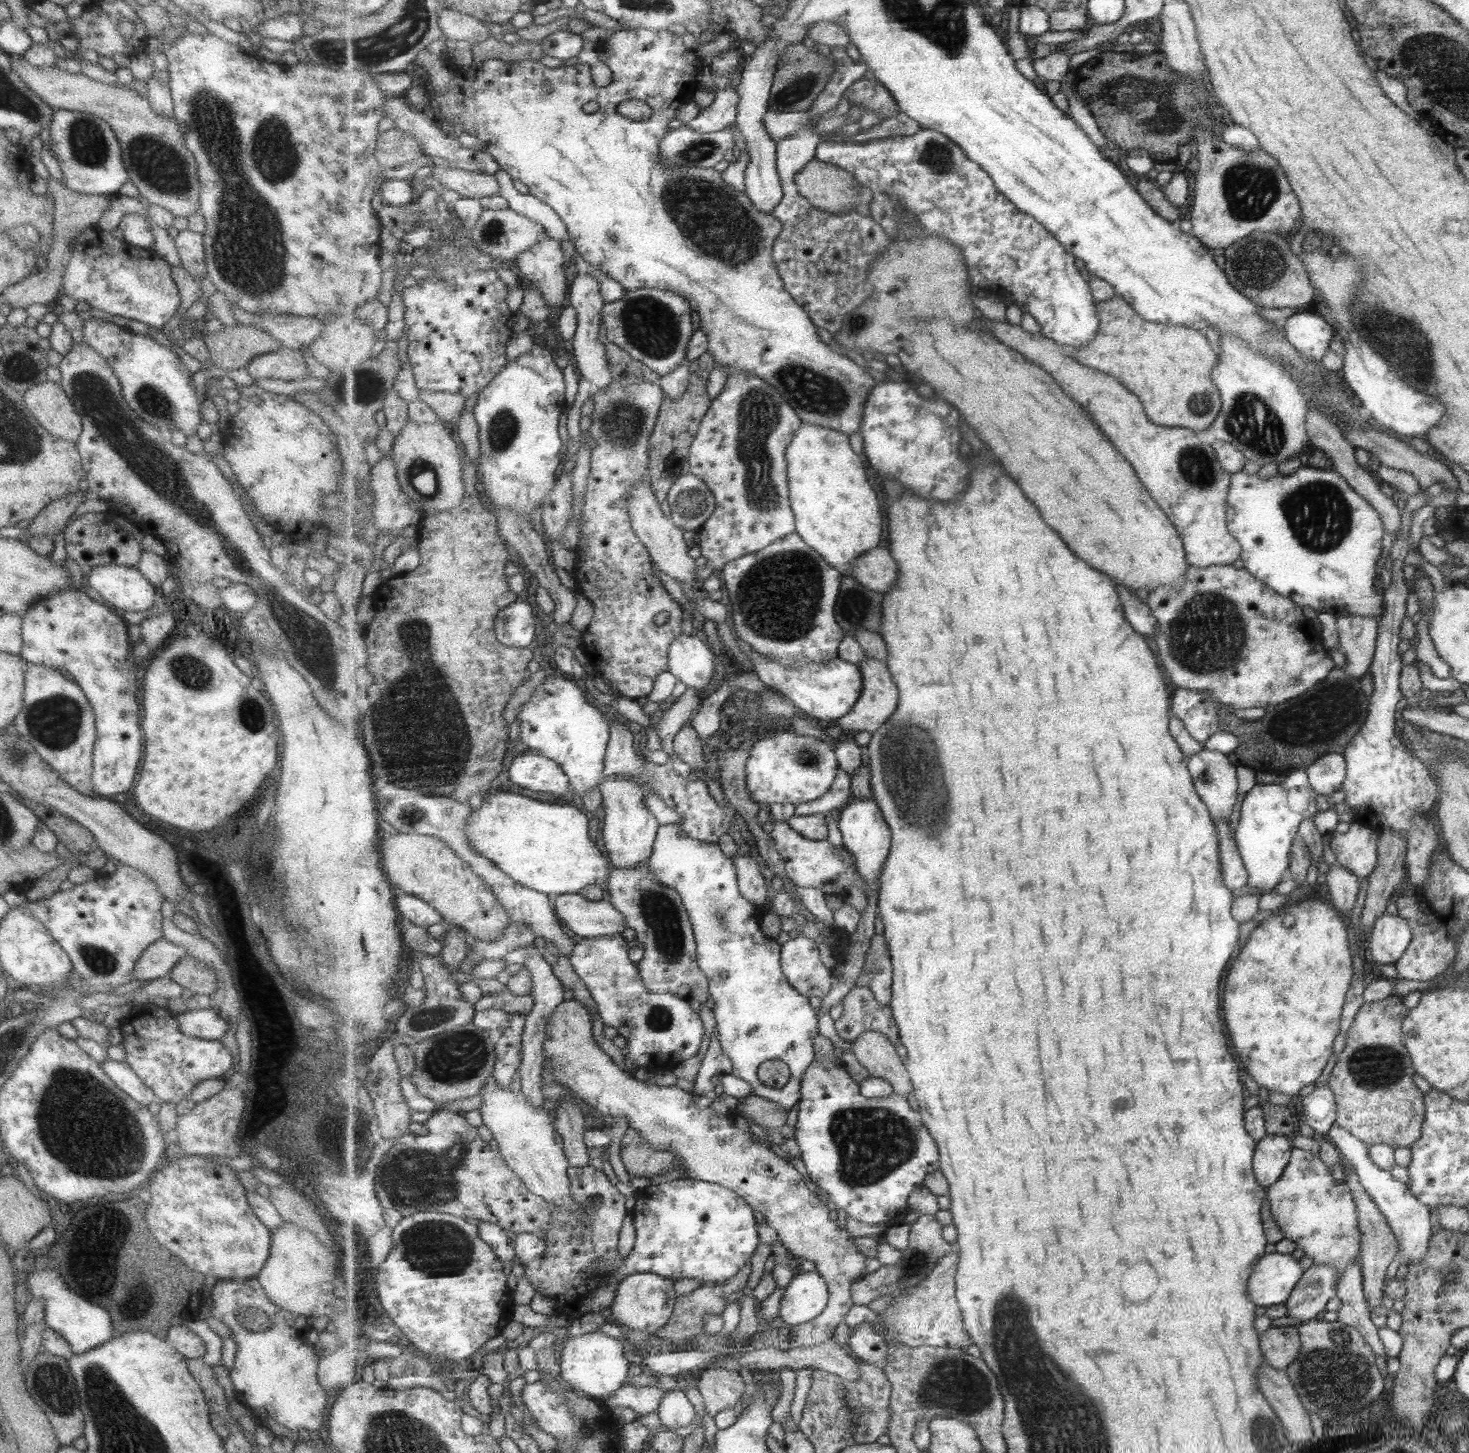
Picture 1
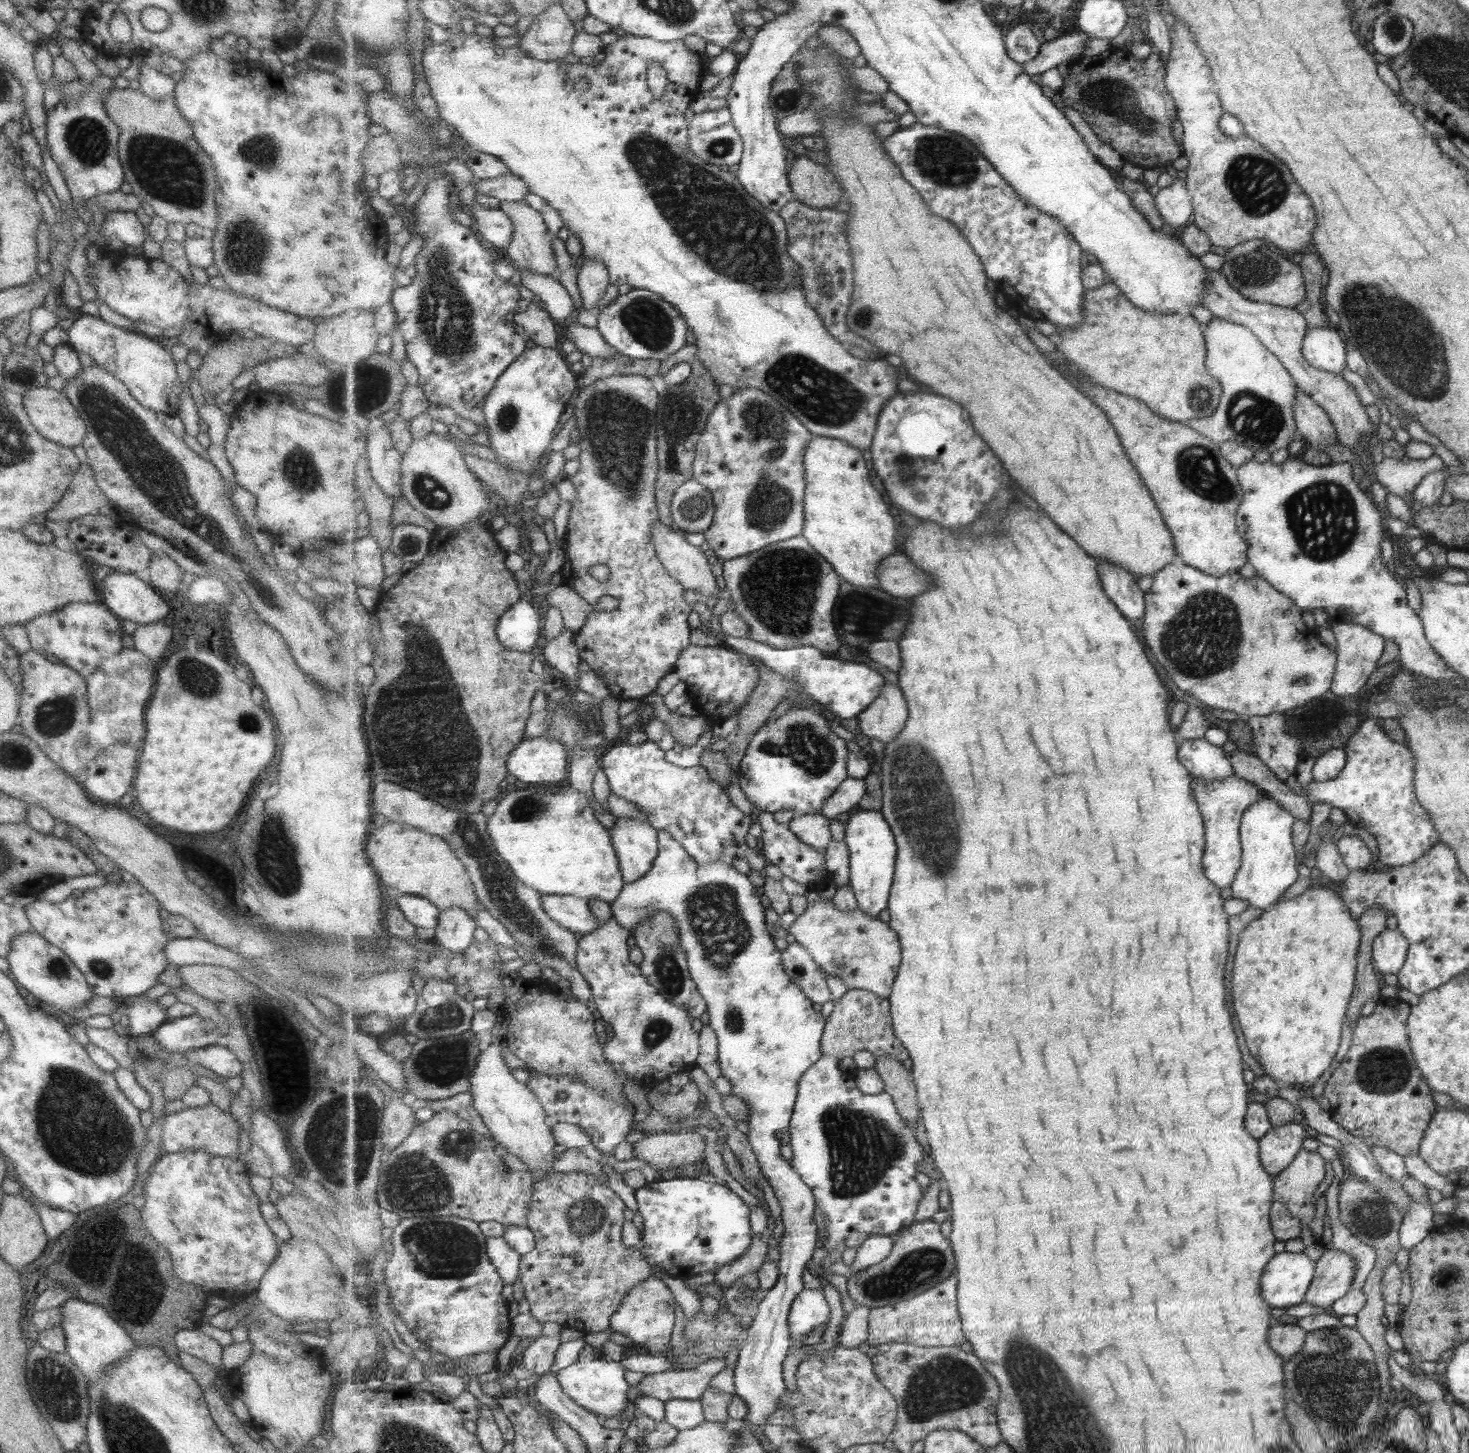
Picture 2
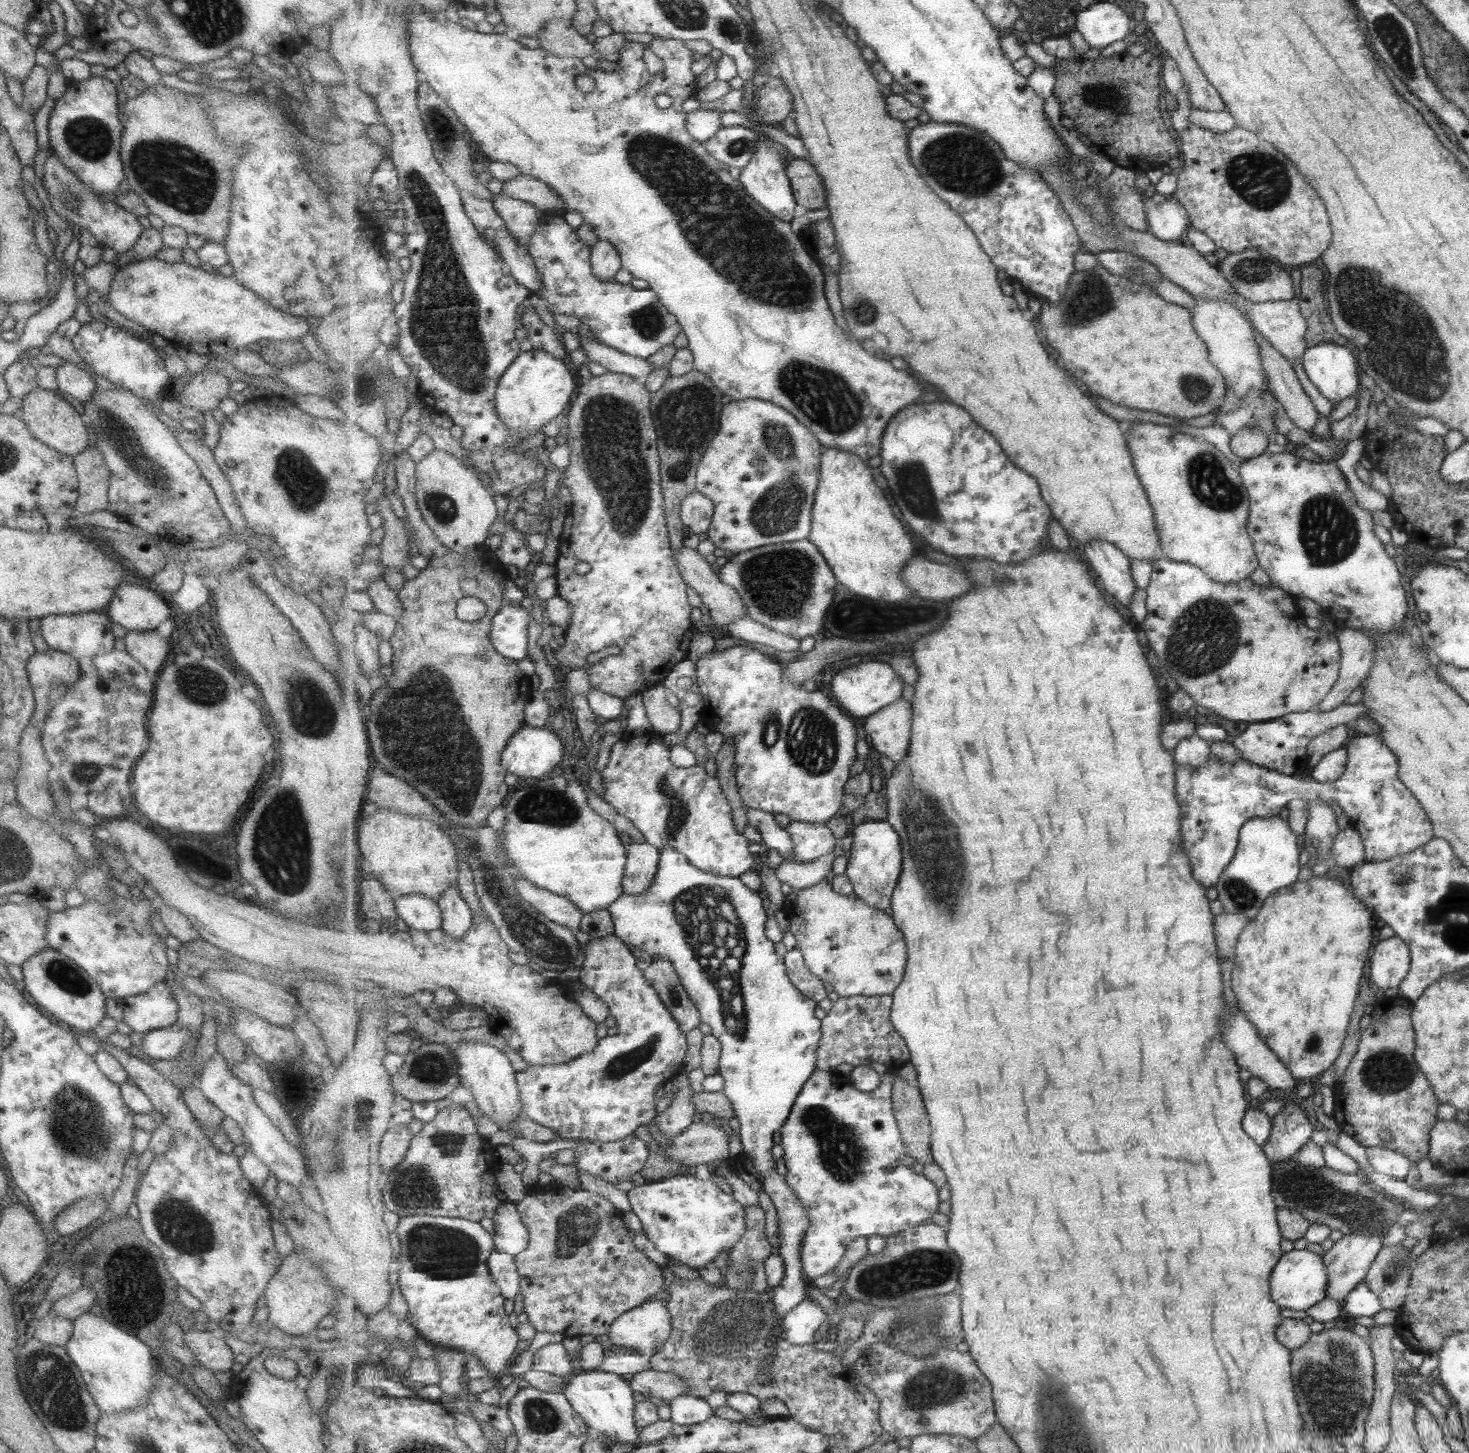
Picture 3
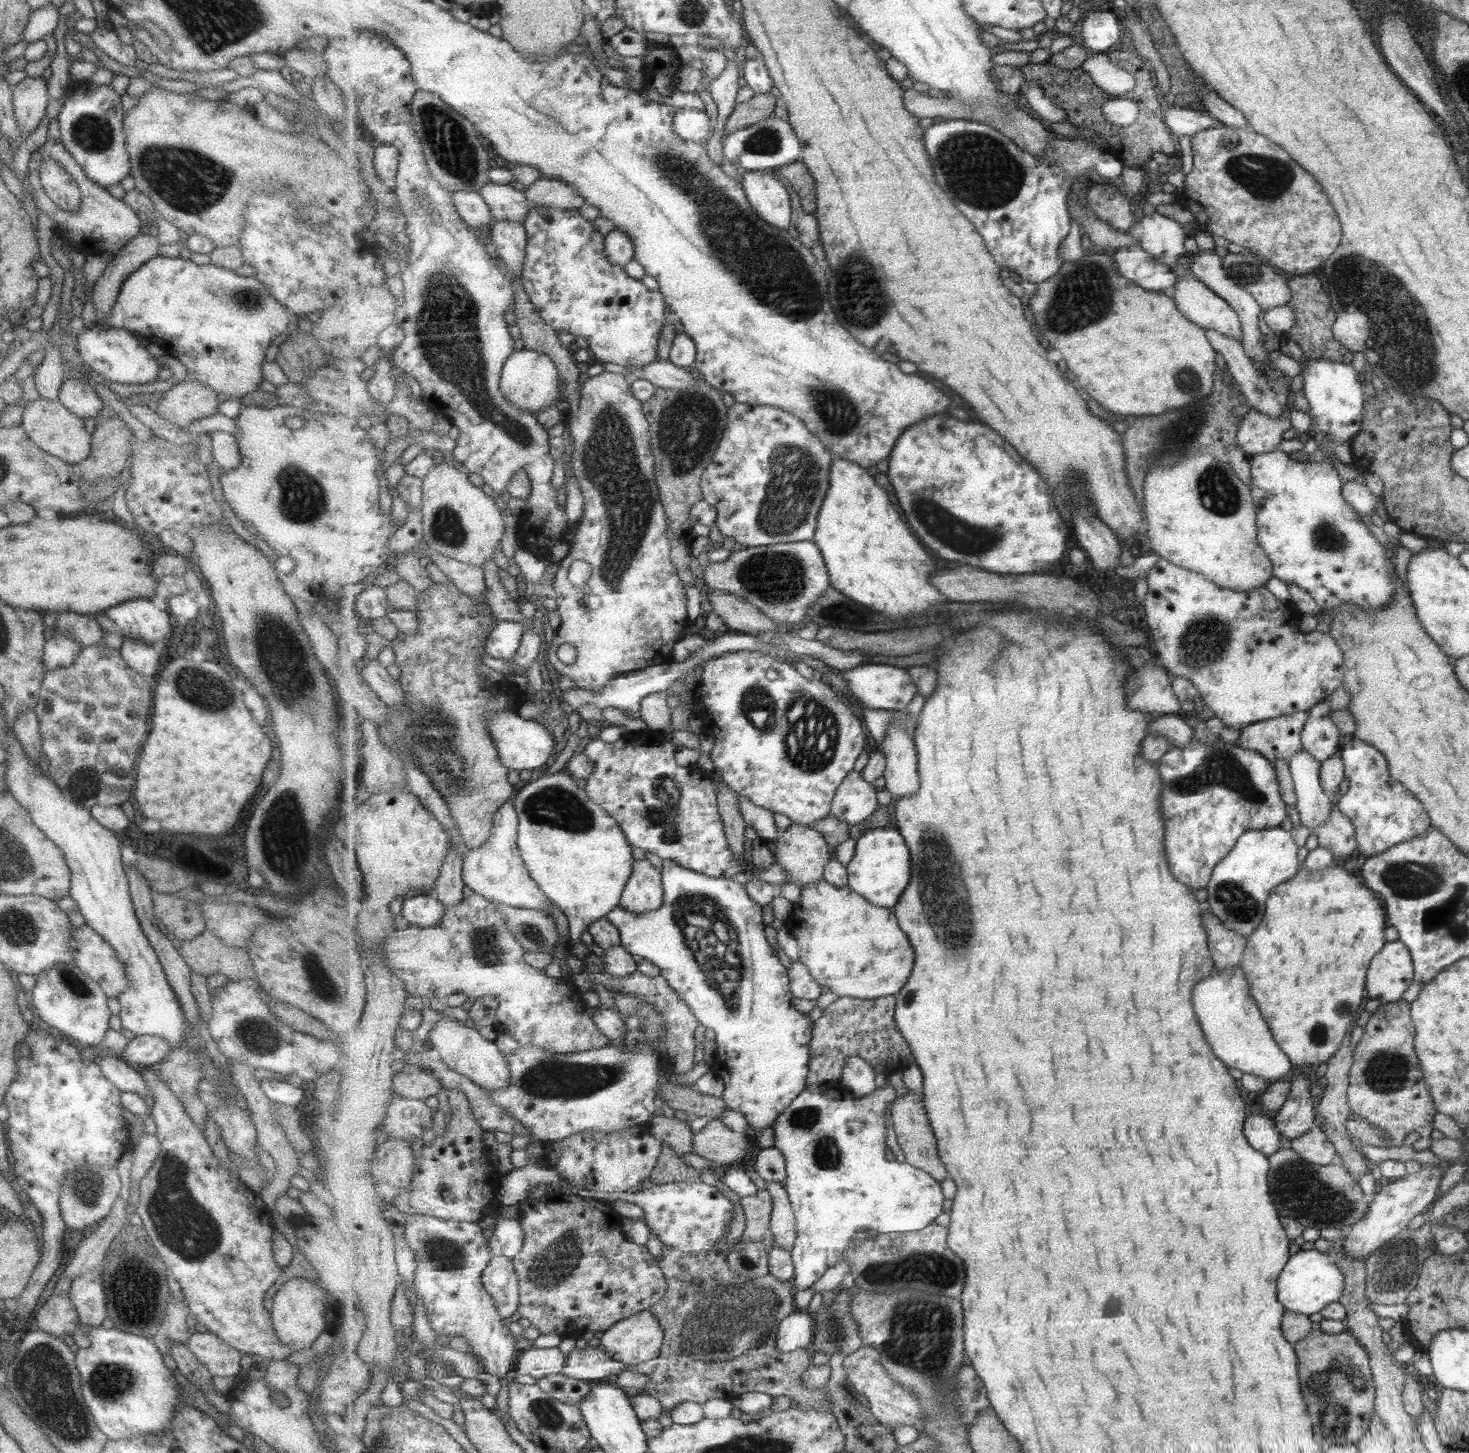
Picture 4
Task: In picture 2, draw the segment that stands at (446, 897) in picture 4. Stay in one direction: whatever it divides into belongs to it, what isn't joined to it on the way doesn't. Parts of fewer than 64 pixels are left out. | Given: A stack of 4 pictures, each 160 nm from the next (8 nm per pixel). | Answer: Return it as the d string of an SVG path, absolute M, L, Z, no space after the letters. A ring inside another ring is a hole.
M449 909L441 912L434 942L453 953L463 953L475 942L477 924L465 909Z

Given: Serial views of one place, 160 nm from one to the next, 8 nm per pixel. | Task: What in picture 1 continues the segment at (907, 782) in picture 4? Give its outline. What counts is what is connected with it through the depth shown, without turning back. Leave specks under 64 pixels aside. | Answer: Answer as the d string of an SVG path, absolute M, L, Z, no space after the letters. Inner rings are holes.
M867 655L859 664L864 675L864 691L861 693L861 700L859 700L853 710L848 712L843 718L837 718L833 723L838 725L842 731L842 738L851 739L859 731L867 731L874 733L882 724L890 719L899 705L899 689L895 684L894 678L890 673L890 668L887 662L870 657Z

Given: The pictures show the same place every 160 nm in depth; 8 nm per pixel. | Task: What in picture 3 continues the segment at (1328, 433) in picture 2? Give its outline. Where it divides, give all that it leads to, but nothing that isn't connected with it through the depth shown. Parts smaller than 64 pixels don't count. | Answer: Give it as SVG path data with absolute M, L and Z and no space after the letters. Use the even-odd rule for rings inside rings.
M1256 330L1253 331L1268 389L1273 393L1282 412L1297 426L1311 432L1320 415L1295 377L1289 361L1285 360Z

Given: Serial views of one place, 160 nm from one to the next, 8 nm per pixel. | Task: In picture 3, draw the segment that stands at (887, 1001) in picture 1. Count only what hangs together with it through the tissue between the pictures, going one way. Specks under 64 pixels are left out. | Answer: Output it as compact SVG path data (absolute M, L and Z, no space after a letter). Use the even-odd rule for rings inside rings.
M826 880L806 888L798 896L790 922L807 967L829 982L839 997L892 995L903 982L908 964L904 933L892 916L867 905L855 892L845 896Z

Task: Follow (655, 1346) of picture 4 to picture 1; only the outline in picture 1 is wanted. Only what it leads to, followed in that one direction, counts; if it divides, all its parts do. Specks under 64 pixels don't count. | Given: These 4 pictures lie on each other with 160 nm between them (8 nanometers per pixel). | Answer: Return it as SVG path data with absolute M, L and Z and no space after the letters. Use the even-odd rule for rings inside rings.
M653 1273L629 1275L616 1290L616 1298L610 1308L611 1321L640 1331L656 1335L656 1332L669 1322L676 1307L678 1294L675 1294L674 1280Z

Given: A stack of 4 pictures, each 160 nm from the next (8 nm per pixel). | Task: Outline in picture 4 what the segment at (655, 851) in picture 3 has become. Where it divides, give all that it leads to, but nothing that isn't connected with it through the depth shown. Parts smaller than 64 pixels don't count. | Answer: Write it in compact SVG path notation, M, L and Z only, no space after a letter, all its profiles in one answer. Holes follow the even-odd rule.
M648 859L636 860L623 891L620 907L633 914L645 914L661 908L663 904L662 871L659 872Z

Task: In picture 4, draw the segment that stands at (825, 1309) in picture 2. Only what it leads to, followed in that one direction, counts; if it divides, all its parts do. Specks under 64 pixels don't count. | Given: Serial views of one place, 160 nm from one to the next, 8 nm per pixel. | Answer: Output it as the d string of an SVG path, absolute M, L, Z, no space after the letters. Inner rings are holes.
M796 1310L780 1324L778 1347L786 1353L809 1350L816 1337L814 1314Z

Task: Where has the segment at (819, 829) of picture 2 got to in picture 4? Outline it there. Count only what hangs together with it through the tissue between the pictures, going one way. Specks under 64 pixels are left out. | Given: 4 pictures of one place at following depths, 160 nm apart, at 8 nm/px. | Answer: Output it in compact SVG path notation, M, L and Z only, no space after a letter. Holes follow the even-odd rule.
M792 823L781 833L776 845L777 849L774 852L776 863L779 863L786 871L790 872L787 883L793 883L800 889L805 885L823 879L826 866L833 859L829 841L822 835L822 832L810 825Z

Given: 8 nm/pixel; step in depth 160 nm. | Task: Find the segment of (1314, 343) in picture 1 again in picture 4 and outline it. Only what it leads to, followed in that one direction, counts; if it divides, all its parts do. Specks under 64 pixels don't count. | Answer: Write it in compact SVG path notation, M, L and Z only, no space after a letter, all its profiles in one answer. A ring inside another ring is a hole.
M1306 359L1305 369L1299 373L1298 386L1303 390L1310 409L1310 426L1313 432L1324 432L1325 441L1331 444L1350 442L1360 431L1363 416L1363 392L1355 370L1349 362L1331 359Z

